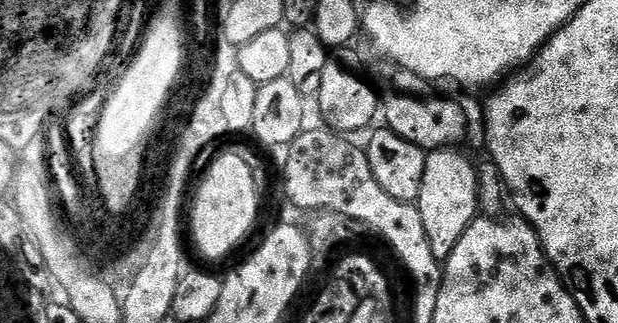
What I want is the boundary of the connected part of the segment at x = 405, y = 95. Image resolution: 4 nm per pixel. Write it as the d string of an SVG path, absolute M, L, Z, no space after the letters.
M397 67L389 75L389 88L383 93L384 126L403 141L422 147L426 153L441 151L445 147L456 148L469 131L469 119L465 111L453 99L444 99L433 92L434 84L407 69Z

